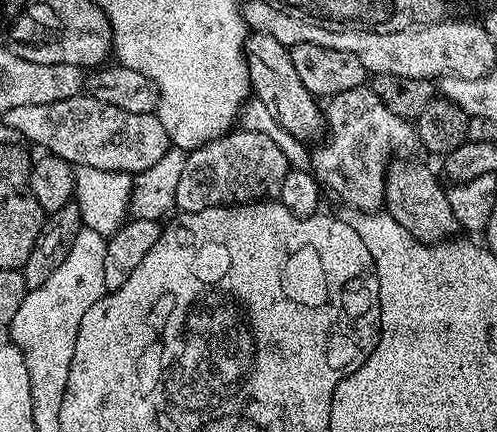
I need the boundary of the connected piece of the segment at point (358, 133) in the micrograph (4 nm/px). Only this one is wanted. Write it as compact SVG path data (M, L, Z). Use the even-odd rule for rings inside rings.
M368 87L329 98L324 105L324 125L330 128L330 134L318 150L311 152L314 178L329 196L331 193L336 200L343 201L343 206L360 213L381 210L386 200L386 171L392 158L395 154L413 154L410 152L419 148L415 126L400 115L392 115Z

